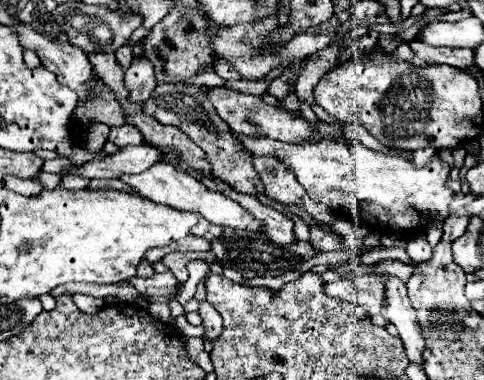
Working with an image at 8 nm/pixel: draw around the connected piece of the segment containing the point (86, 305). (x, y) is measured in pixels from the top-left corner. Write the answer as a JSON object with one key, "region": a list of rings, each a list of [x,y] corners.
{"region":[[[74,294],[72,300],[81,312],[89,315],[96,314],[98,310],[101,310],[105,306],[103,299],[96,298],[96,300],[94,300],[93,297],[82,294]]]}

